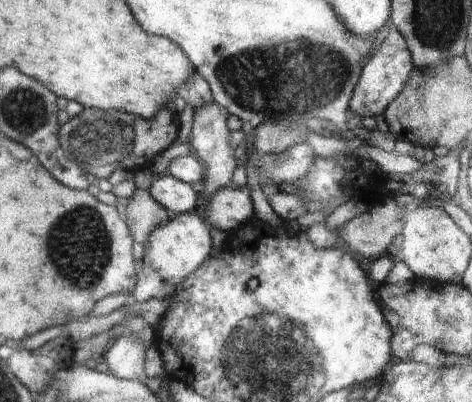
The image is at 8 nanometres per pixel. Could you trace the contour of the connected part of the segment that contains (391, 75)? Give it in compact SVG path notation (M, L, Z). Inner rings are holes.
M390 25L388 37L384 39L376 54L365 62L360 72L360 77L349 103L349 109L354 119L357 120L360 117L376 118L382 114L390 105L390 102L394 101L395 97L398 97L398 94L404 87L404 83L406 83L414 69L412 56L406 45L406 40L396 29L395 25Z

